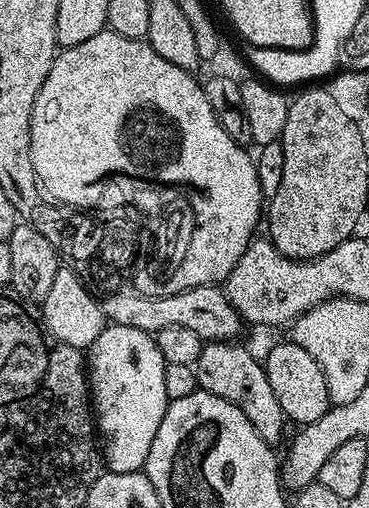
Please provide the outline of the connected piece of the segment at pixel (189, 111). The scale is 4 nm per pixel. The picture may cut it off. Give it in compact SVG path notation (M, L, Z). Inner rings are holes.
M107 27L92 35L92 39L84 39L84 43L76 43L76 47L62 49L55 56L48 79L44 79L32 107L32 167L45 196L63 206L81 207L84 202L92 200L94 189L88 188L90 181L102 177L102 173L110 173L110 169L146 173L149 177L162 177L162 181L190 181L199 189L198 214L204 220L198 225L198 233L194 233L190 254L171 285L156 287L146 281L137 282L138 292L148 297L163 297L192 287L225 282L240 255L244 255L250 242L255 240L254 228L258 225L258 216L264 213L255 158L251 154L249 157L247 150L237 145L228 131L220 127L216 111L212 111L212 103L208 103L203 82L194 76L191 70L176 67L176 63L164 59L164 55L156 55L149 41L128 39Z

